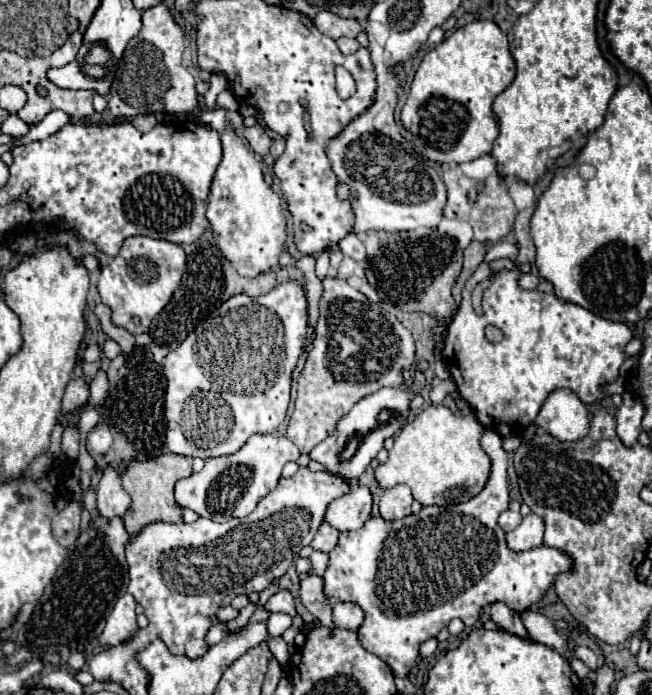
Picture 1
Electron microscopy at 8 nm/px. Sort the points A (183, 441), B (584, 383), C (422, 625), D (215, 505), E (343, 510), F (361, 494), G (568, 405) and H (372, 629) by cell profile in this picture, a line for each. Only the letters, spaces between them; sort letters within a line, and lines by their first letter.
A
B
C H
D
E F
G

